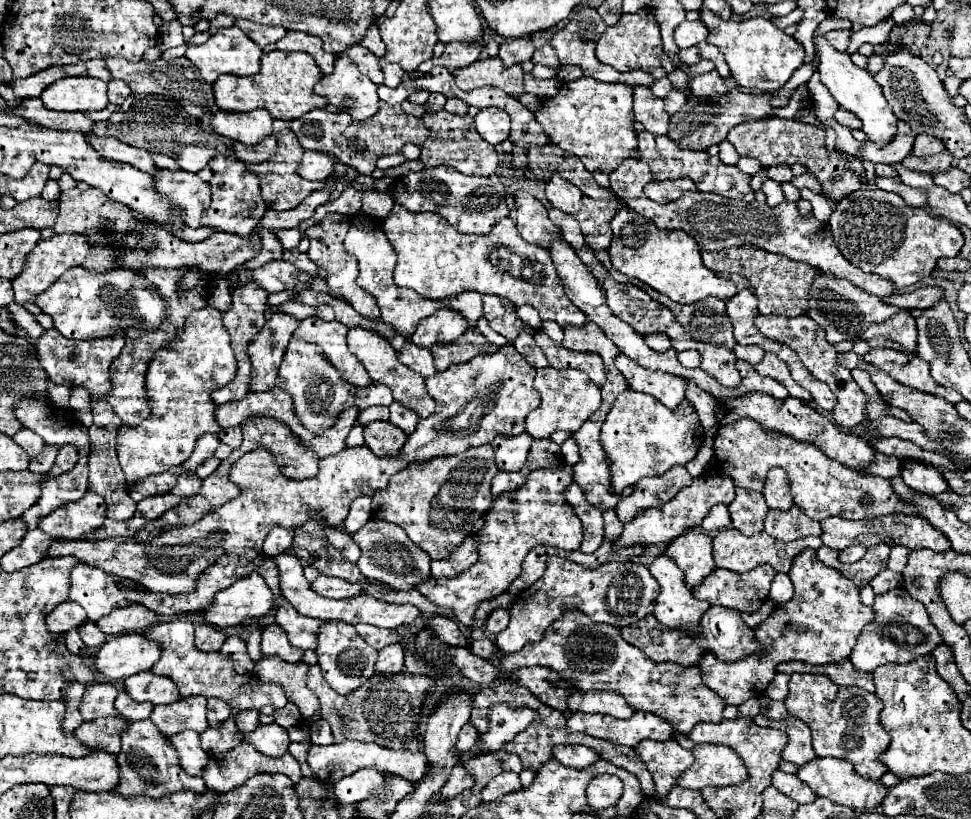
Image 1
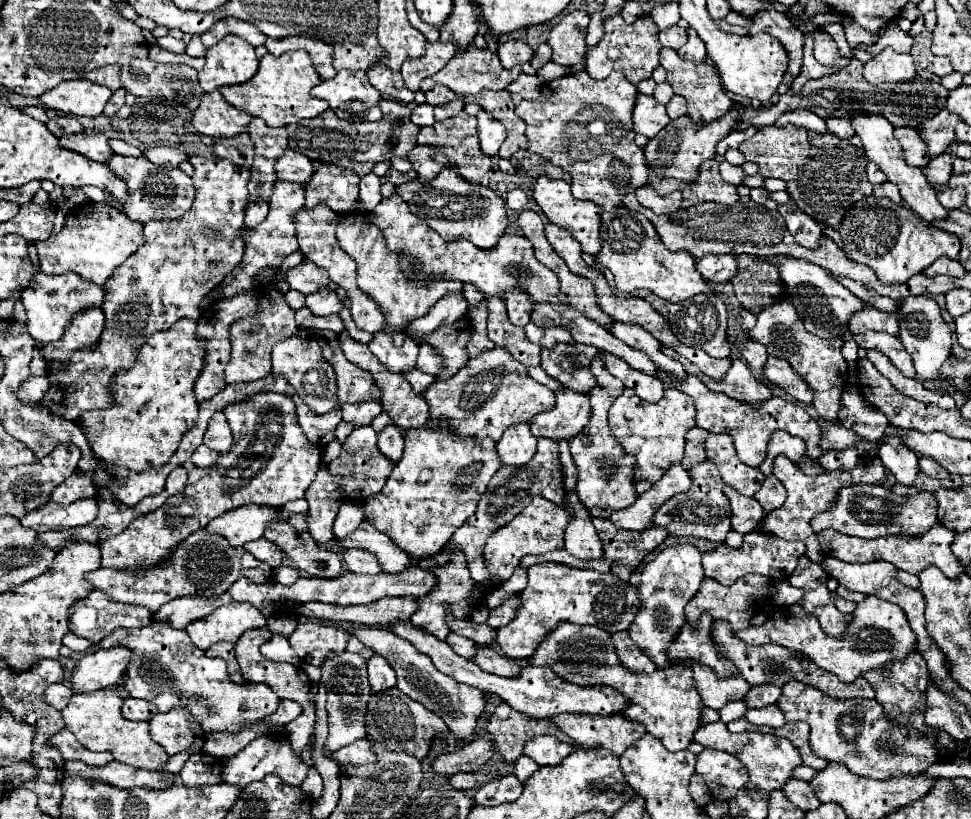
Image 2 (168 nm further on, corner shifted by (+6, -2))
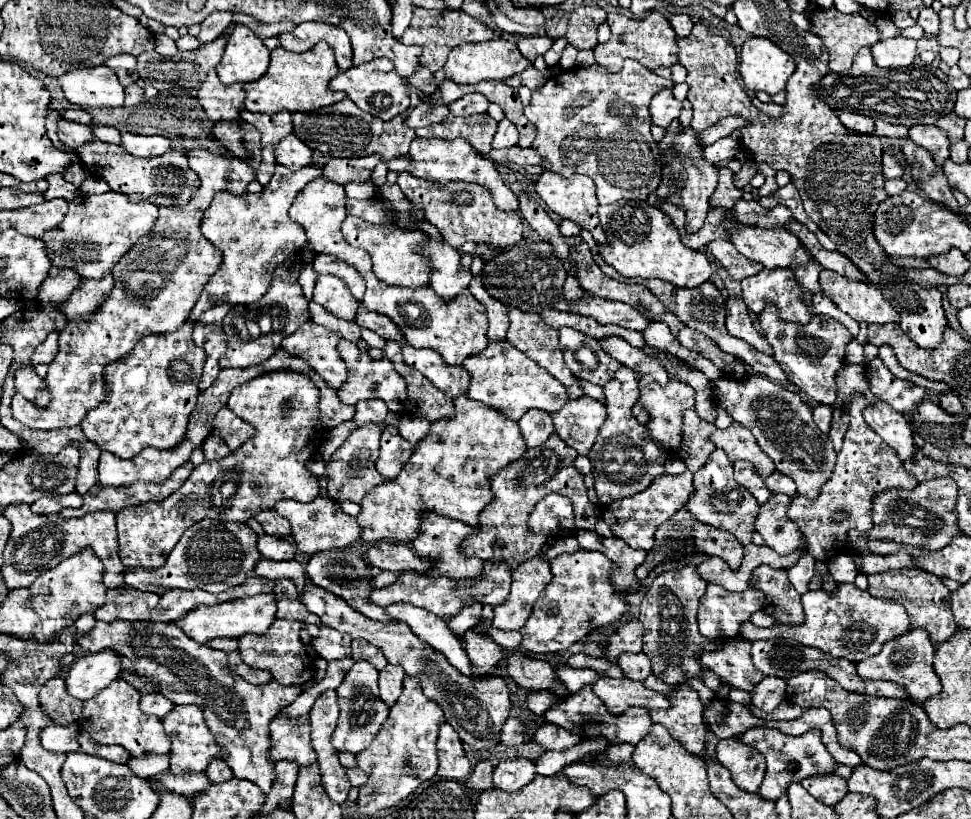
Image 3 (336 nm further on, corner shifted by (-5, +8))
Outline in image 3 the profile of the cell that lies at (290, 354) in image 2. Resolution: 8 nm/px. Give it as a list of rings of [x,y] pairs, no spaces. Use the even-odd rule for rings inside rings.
[[[312,321],[300,325],[296,333],[284,337],[282,349],[294,357],[302,357],[332,389],[340,389],[346,381],[346,365],[336,351],[340,335]]]

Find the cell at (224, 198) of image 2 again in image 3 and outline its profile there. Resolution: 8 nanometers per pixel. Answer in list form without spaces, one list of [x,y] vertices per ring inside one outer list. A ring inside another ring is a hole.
[[[192,149],[188,153],[190,159],[190,169],[196,172],[202,181],[200,189],[192,195],[192,201],[184,207],[160,207],[160,233],[150,233],[148,237],[142,237],[122,259],[120,263],[112,269],[114,277],[114,289],[106,303],[96,311],[92,321],[70,321],[66,329],[60,333],[58,339],[58,355],[48,367],[46,383],[50,391],[50,405],[48,407],[37,407],[32,402],[26,400],[20,393],[15,393],[12,399],[12,415],[26,427],[30,429],[60,429],[60,427],[74,427],[80,425],[86,411],[94,409],[102,399],[104,399],[104,367],[118,361],[124,357],[136,341],[140,341],[146,335],[154,333],[170,333],[176,331],[190,315],[194,303],[198,301],[204,285],[216,273],[220,267],[220,251],[200,233],[200,217],[208,209],[212,197],[218,191],[226,191],[232,195],[244,195],[246,187],[250,181],[256,179],[256,171],[246,163],[240,161],[240,157],[234,155],[214,155],[206,149]]]

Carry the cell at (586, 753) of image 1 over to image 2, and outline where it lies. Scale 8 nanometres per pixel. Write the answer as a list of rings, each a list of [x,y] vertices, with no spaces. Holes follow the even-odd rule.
[[[541,735],[537,739],[529,739],[523,751],[539,765],[559,765],[573,751],[573,745],[555,739],[555,735]]]

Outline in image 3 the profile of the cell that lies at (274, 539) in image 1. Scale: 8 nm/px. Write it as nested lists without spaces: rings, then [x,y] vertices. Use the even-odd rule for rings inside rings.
[[[266,533],[258,537],[258,551],[264,559],[272,559],[272,561],[288,561],[288,559],[294,559],[296,555],[294,543]]]

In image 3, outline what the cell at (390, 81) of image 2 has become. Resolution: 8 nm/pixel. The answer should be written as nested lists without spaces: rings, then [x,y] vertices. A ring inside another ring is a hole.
[[[420,65],[420,69],[416,69],[416,73],[408,79],[408,83],[410,83],[416,91],[422,91],[422,93],[426,93],[426,95],[434,93],[434,89],[436,89],[436,83],[434,83],[434,79],[432,79],[432,73],[430,73],[426,67],[422,67],[422,65]]]

